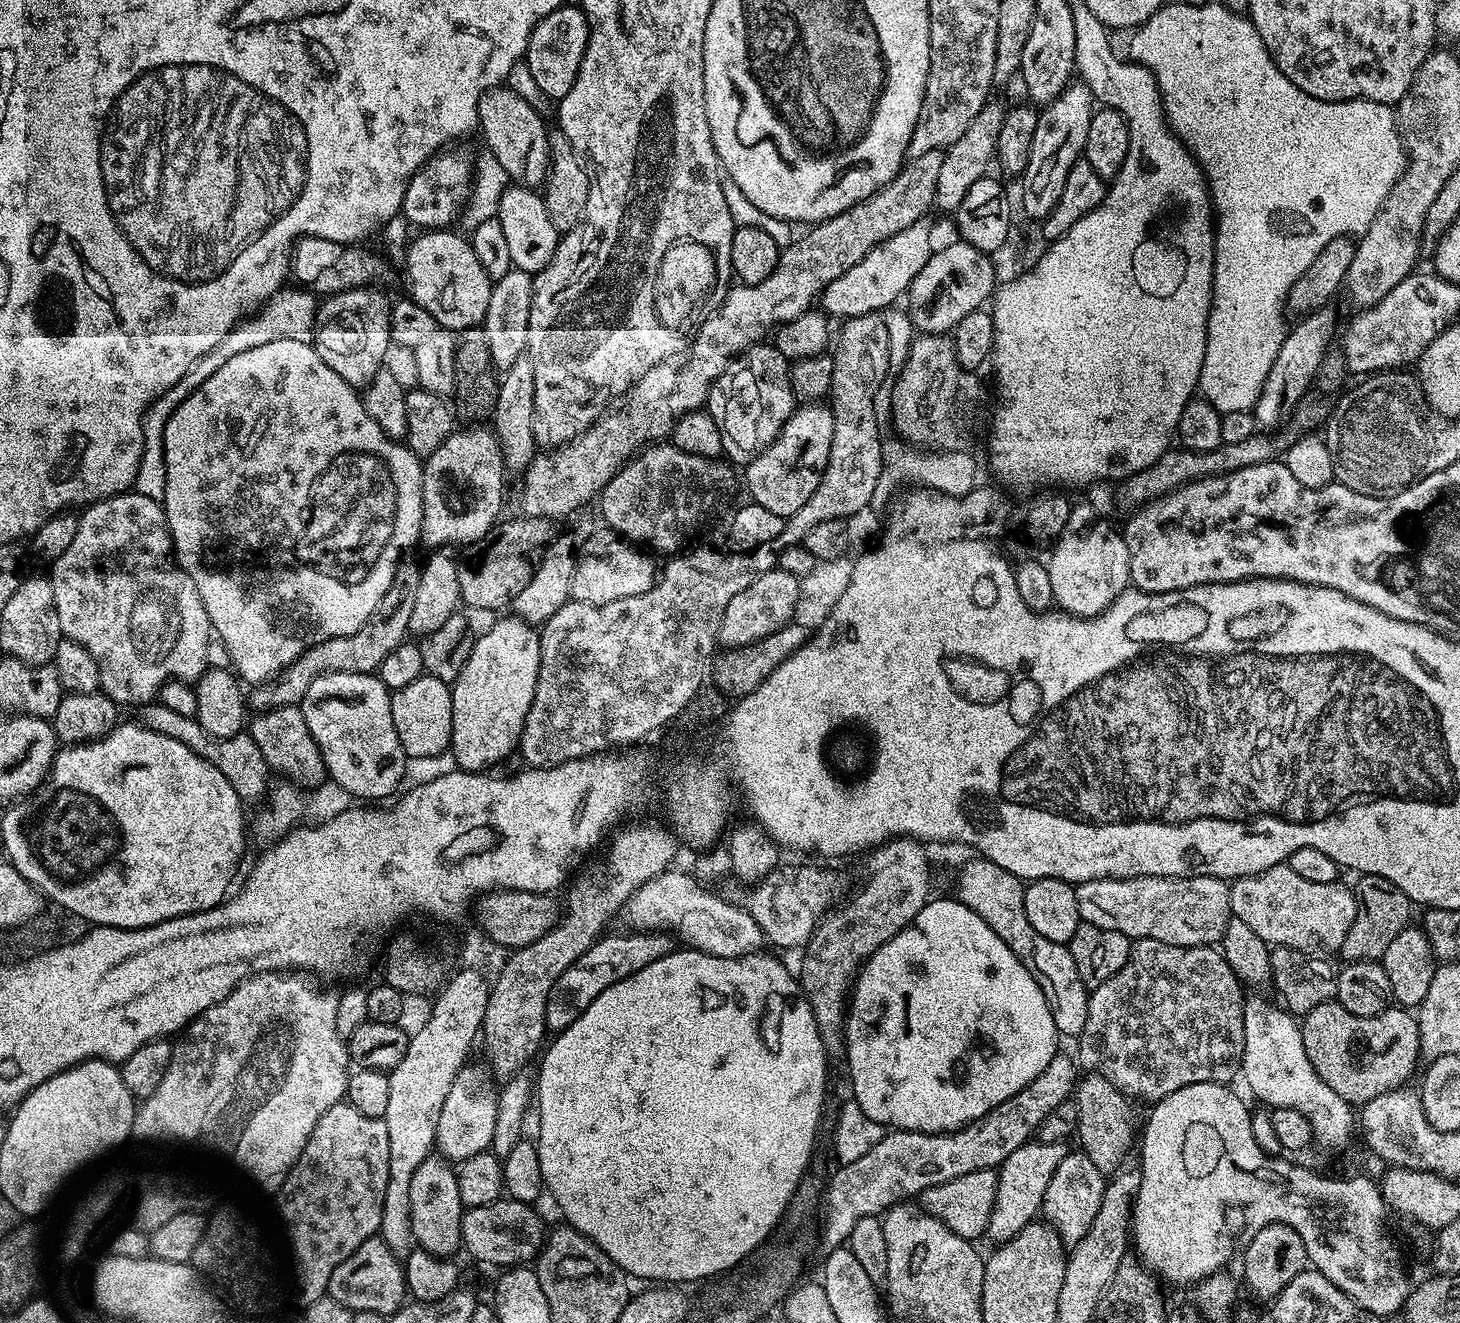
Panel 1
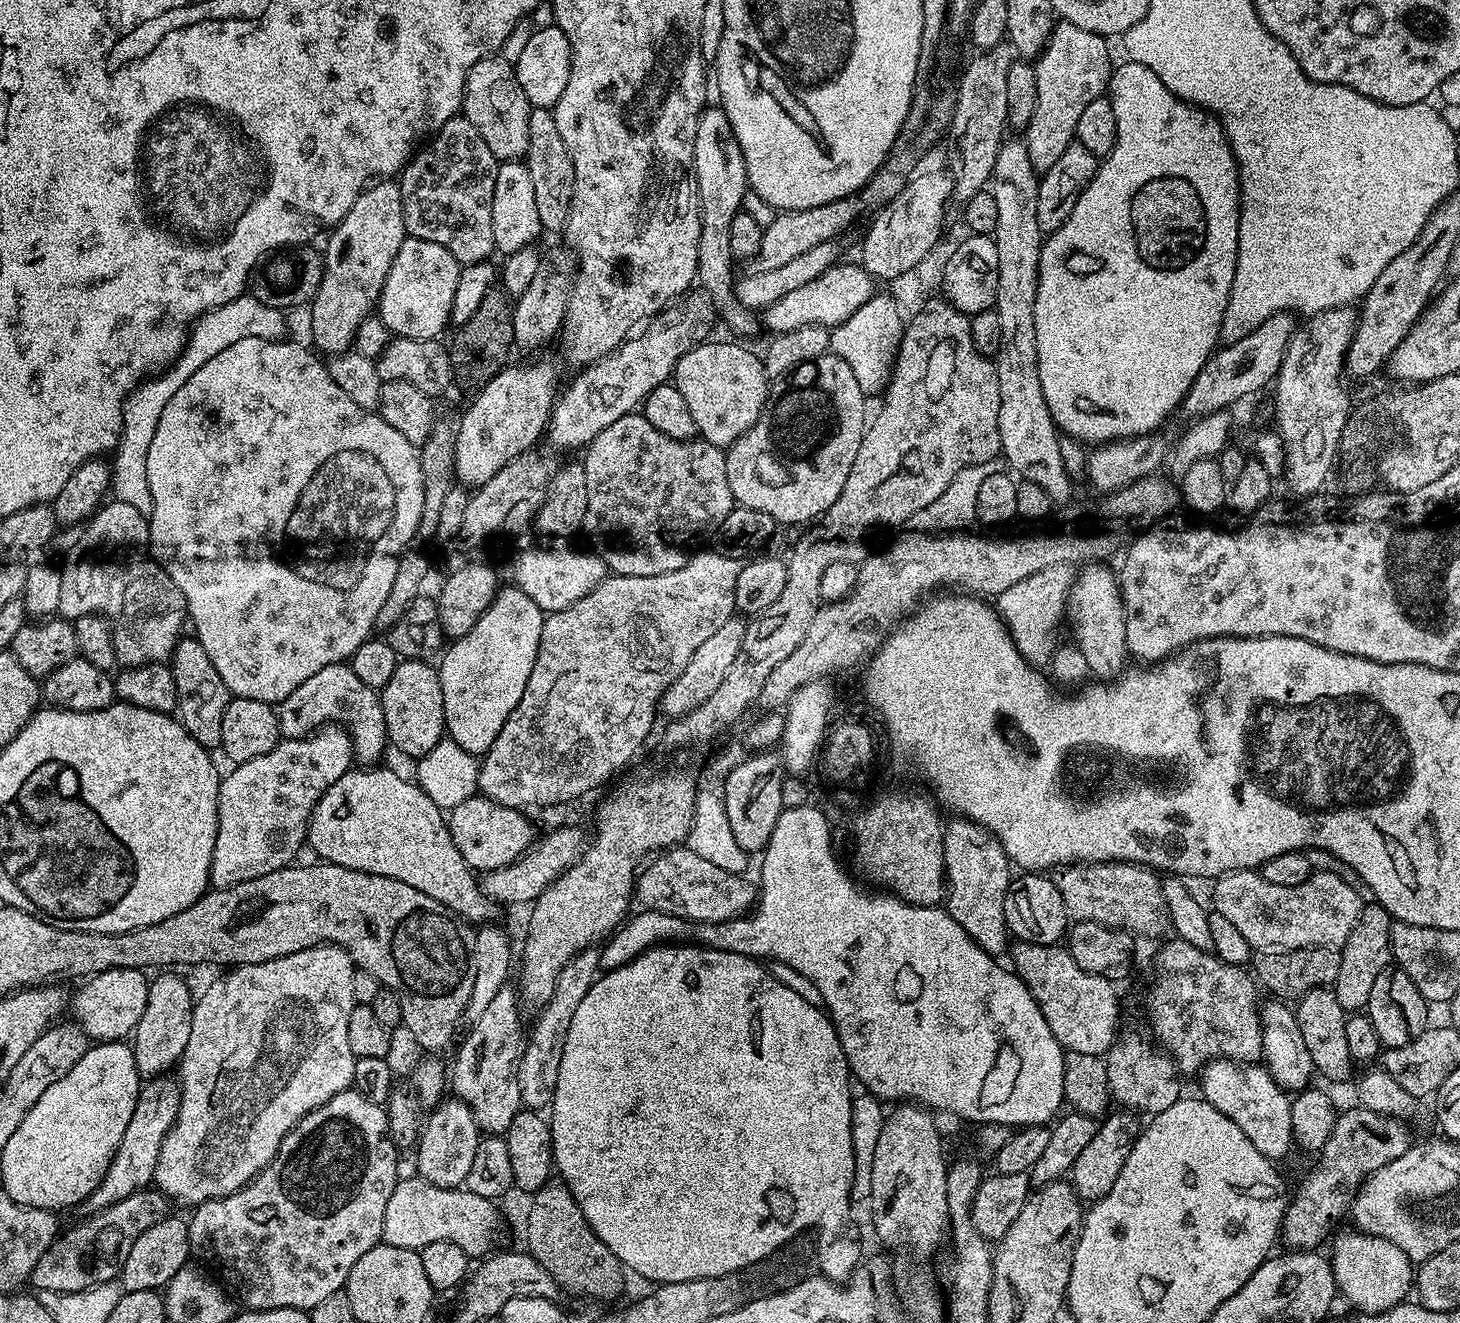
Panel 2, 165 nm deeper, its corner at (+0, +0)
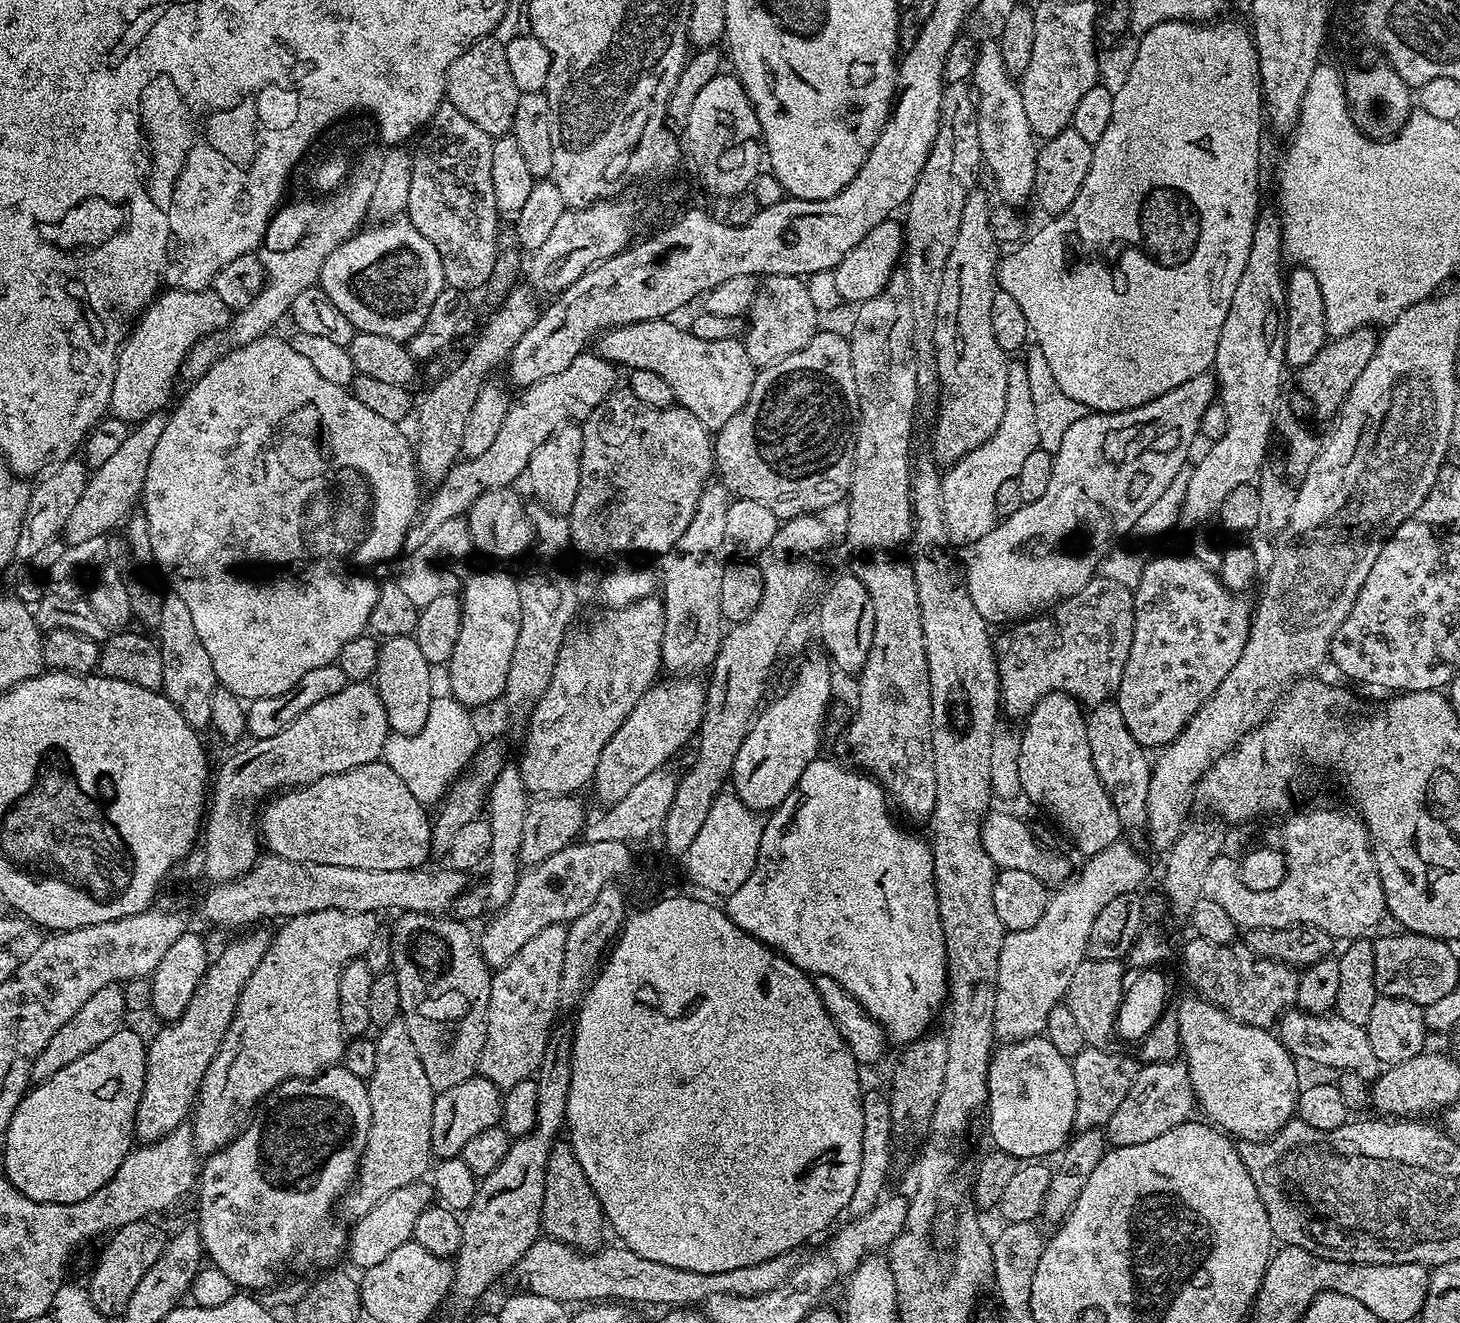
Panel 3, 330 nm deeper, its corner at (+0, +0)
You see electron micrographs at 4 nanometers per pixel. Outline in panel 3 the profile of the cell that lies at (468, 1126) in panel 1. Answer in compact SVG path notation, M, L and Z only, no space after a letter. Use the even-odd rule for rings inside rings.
M555 924L554 926L546 926L542 930L538 930L538 934L534 934L534 938L530 938L530 942L526 942L526 946L522 946L522 950L518 950L518 954L514 954L514 958L510 958L510 962L506 962L506 966L499 969L493 975L492 989L490 990L490 1002L488 1003L488 1025L486 1026L486 1042L482 1046L482 1054L480 1055L479 1075L485 1076L490 1082L496 1084L497 1088L507 1090L510 1086L518 1086L518 1082L533 1079L536 1075L536 1067L542 1062L542 1054L546 1050L546 1042L551 1034L554 1025L557 1023L558 1017L556 1012L560 1008L560 983L562 982L562 954L566 954L566 934L567 927L563 924Z

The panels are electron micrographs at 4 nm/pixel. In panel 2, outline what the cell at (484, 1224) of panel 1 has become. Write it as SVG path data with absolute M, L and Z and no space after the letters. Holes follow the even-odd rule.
M412 1174L409 1180L397 1179L394 1194L390 1194L390 1202L386 1202L383 1243L419 1250L430 1246L430 1242L454 1242L454 1246L466 1250L468 1257L484 1258L497 1247L496 1239L500 1236L500 1212L496 1207L493 1201L463 1187L434 1186L420 1175Z

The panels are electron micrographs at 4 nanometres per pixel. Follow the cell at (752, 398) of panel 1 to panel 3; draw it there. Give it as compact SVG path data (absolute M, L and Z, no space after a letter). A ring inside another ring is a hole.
M671 319L648 320L648 328L636 328L636 368L654 370L658 378L666 378L670 390L674 390L674 398L679 407L690 410L702 426L710 430L719 430L746 406L746 398L750 398L750 390L754 386L757 369L750 362L750 354L746 354L743 343L739 339L726 341L707 341L696 338L692 332L683 327L675 328Z

